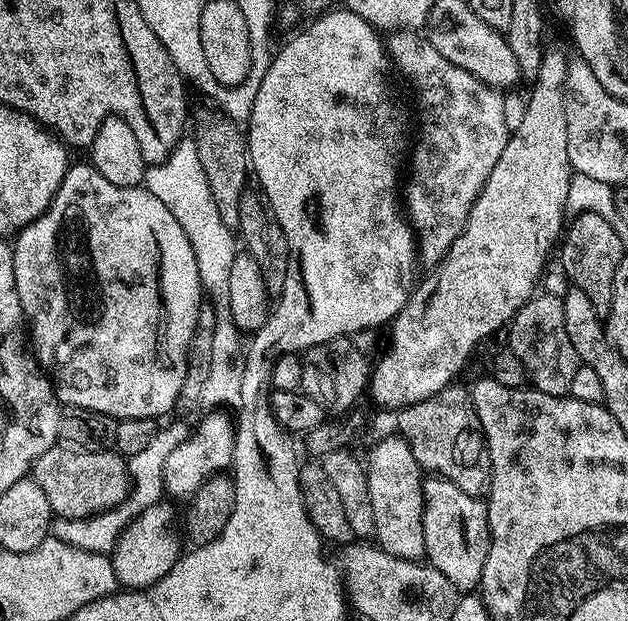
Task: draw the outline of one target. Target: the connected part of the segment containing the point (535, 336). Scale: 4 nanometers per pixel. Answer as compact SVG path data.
M535 292L516 311L510 320L508 347L520 359L529 384L533 388L557 397L567 396L572 387L572 379L580 364L576 351L572 351L572 343L568 340L568 331L564 331L564 303L559 294Z

